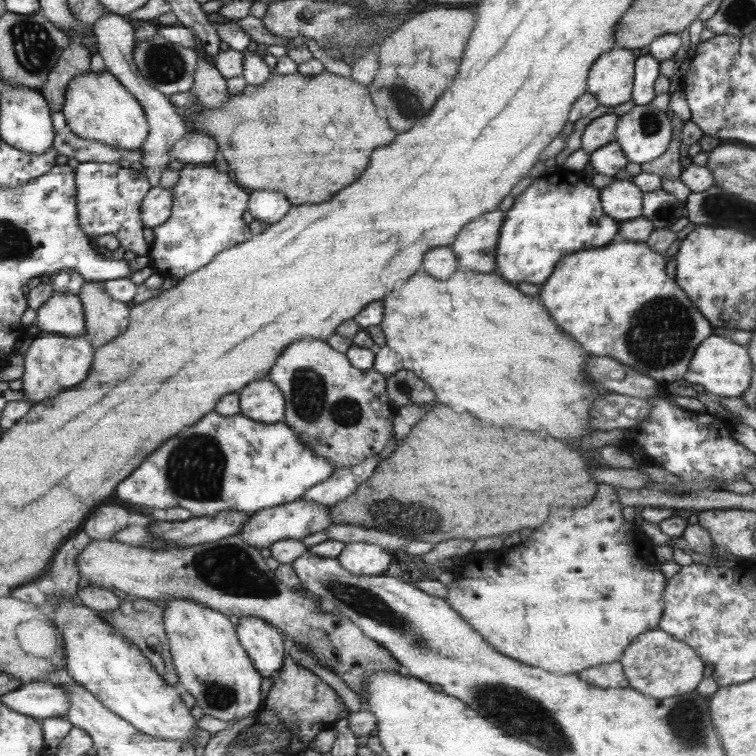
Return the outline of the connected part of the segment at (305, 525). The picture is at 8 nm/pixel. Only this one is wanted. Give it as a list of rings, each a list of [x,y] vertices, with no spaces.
[[[296,500],[294,503],[282,504],[280,507],[268,508],[252,514],[240,528],[238,535],[246,544],[254,548],[270,548],[270,545],[280,540],[302,541],[306,536],[314,532],[322,532],[333,523],[332,514],[325,505],[314,502],[314,500]]]

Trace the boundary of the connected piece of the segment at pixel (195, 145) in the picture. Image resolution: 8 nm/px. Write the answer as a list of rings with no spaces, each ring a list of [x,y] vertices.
[[[190,131],[174,143],[171,155],[184,164],[214,164],[219,147],[208,134]]]

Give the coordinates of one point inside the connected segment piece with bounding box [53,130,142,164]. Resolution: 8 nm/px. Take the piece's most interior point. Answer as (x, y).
(67, 143)

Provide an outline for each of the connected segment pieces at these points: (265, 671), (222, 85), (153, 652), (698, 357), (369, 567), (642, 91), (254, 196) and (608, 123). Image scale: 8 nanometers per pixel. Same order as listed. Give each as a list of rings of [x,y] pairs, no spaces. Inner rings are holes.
[[[252,615],[240,618],[237,636],[262,676],[271,677],[284,666],[288,653],[285,637],[268,621]]]
[[[205,57],[198,61],[191,90],[199,99],[200,106],[206,108],[222,108],[230,96],[226,88],[226,78]]]
[[[132,596],[129,600],[122,600],[116,610],[110,610],[110,612],[98,611],[98,615],[109,621],[118,631],[121,631],[126,639],[138,645],[138,648],[153,661],[157,672],[161,673],[170,684],[177,686],[180,683],[180,677],[176,666],[173,664],[173,656],[169,648],[169,634],[165,628],[165,610],[162,607],[154,604],[152,600]]]
[[[712,334],[697,348],[685,379],[694,384],[702,384],[706,392],[717,396],[740,397],[750,388],[750,372],[752,362],[747,348],[734,344],[729,338]]]
[[[365,542],[345,544],[344,550],[337,556],[345,570],[357,576],[378,576],[386,573],[388,564],[392,562],[392,554],[382,550],[381,545],[368,544]]]
[[[640,55],[637,60],[637,74],[634,75],[634,104],[644,106],[657,97],[656,78],[660,76],[660,61],[652,55]]]
[[[266,190],[250,191],[250,214],[254,219],[267,222],[269,225],[281,221],[288,210],[290,202],[280,192],[266,192]]]
[[[605,113],[592,120],[581,137],[581,148],[586,154],[592,154],[599,148],[613,143],[617,139],[617,126],[620,116],[615,113]]]

